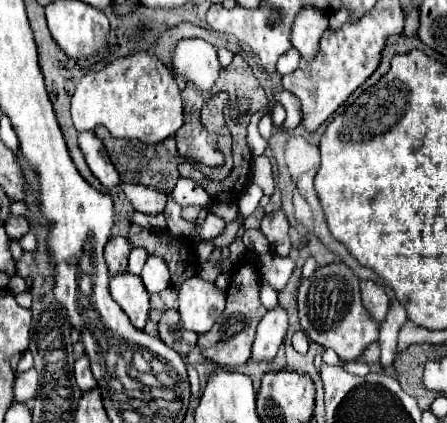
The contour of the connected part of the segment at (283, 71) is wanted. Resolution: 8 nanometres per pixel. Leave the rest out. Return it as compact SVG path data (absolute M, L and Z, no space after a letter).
M284 54L284 56L278 60L276 72L278 72L280 76L286 76L286 74L292 74L296 68L298 68L298 54Z

